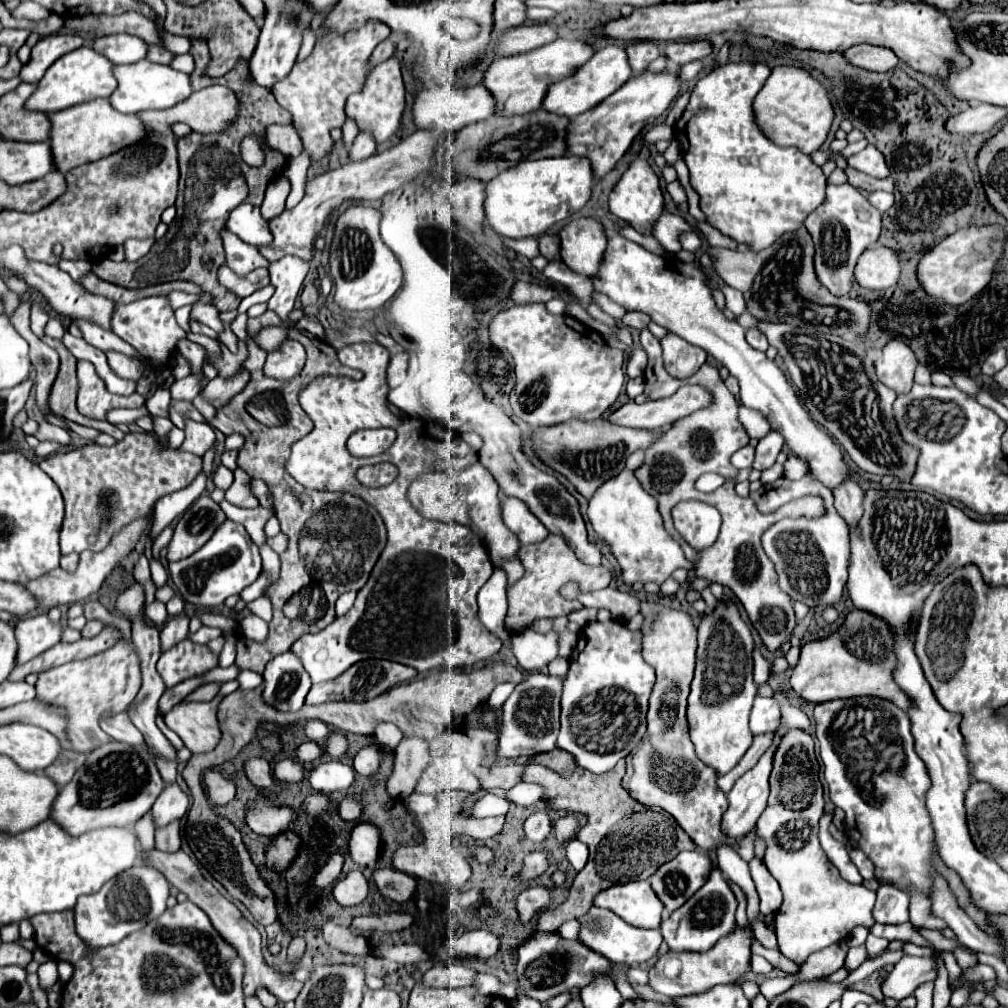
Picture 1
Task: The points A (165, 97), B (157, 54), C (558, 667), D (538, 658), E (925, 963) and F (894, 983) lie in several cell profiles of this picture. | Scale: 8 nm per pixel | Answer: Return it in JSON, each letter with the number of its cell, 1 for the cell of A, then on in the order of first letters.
{"A":1,"B":2,"C":3,"D":4,"E":5,"F":5}

